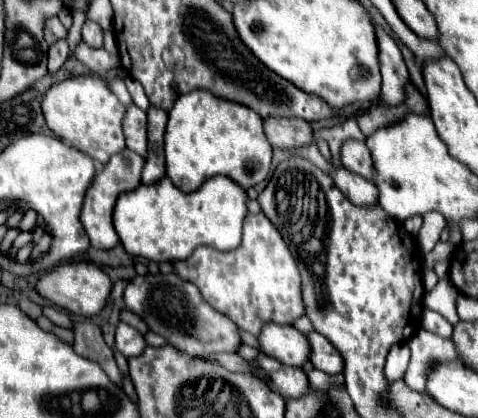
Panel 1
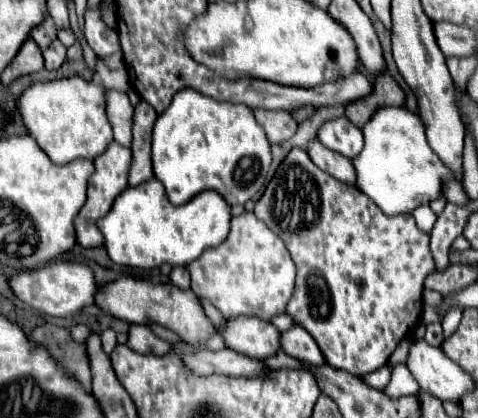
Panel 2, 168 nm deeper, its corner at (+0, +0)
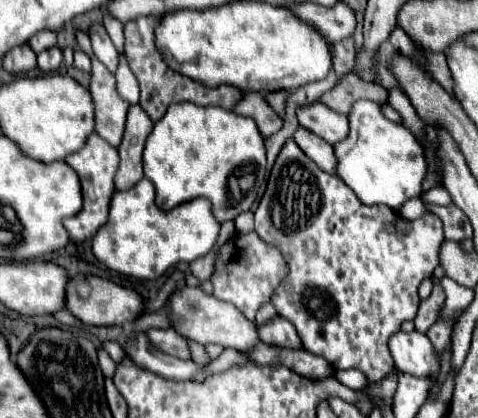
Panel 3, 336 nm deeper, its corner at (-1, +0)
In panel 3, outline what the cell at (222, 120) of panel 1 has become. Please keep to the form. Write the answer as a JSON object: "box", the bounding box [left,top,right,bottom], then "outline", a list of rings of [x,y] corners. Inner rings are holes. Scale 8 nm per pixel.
{"box":[143,103,265,223],"outline":[[[173,103],[155,123],[143,151],[145,177],[155,183],[161,209],[205,197],[213,203],[213,215],[219,223],[251,209],[265,181],[265,163],[265,143],[253,119],[221,107],[195,107],[193,103]]]}

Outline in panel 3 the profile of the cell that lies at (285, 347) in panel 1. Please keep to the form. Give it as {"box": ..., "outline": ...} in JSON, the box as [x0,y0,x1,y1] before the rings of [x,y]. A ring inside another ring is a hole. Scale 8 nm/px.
{"box":[171,287,261,351],"outline":[[[183,287],[171,295],[171,321],[177,333],[201,345],[217,343],[221,347],[233,347],[237,351],[251,351],[257,343],[261,343],[257,325],[253,321],[245,319],[237,307],[215,299],[213,295],[205,295],[199,287]]]}

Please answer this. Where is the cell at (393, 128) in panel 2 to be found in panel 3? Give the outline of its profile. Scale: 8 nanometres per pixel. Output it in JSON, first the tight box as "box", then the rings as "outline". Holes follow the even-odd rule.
{"box":[335,101,425,209],"outline":[[[359,101],[349,115],[349,137],[335,145],[337,175],[355,191],[367,205],[387,205],[399,209],[405,201],[421,197],[421,183],[425,179],[425,151],[415,135],[401,123],[385,119],[381,105],[373,101]]]}

